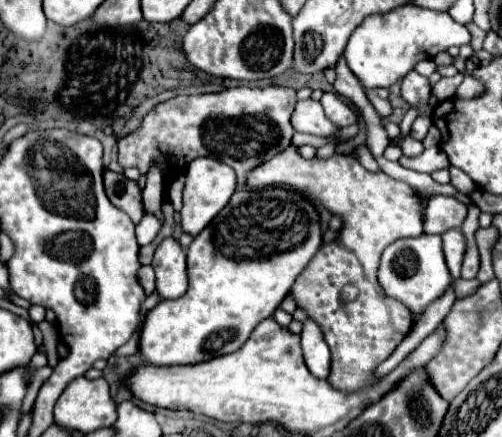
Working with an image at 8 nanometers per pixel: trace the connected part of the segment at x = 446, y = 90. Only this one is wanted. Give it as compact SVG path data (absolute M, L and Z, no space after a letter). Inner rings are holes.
M456 73L454 77L442 77L442 79L432 87L432 91L434 91L434 95L436 95L440 101L446 101L446 99L450 99L450 97L454 95L454 91L456 91L456 87L462 83L462 79L464 79L462 73Z

